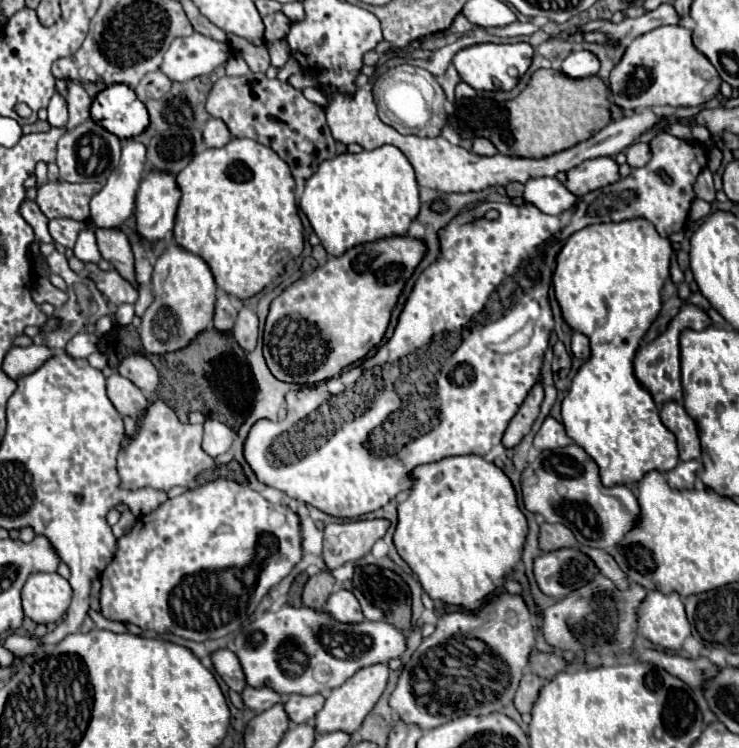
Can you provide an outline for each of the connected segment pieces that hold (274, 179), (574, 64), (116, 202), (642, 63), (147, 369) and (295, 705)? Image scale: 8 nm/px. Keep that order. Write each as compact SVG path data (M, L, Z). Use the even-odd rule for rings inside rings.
M233 138L223 148L207 148L205 152L195 156L187 164L185 170L181 170L177 174L177 186L181 190L181 202L179 202L179 210L177 210L177 216L175 216L175 230L173 230L175 232L175 242L179 246L183 246L185 250L201 256L209 264L217 286L221 290L225 290L227 294L237 296L239 300L247 300L247 298L259 294L265 286L269 286L273 282L275 276L279 276L279 272L283 270L283 266L289 258L297 258L303 252L305 237L303 224L301 224L301 218L299 218L299 210L297 210L297 202L295 202L295 180L289 172L289 166L271 148L267 148L267 146L263 146L255 140L249 140L249 138Z
M573 52L561 62L561 72L567 74L567 78L591 78L599 70L599 60L587 52Z
M127 140L121 150L121 164L111 172L105 186L91 198L91 220L95 226L115 228L121 226L133 214L135 194L139 190L143 170L145 170L145 146L137 140Z
M661 26L627 46L621 62L611 72L611 102L629 112L641 106L699 106L713 100L719 86L721 78L715 66L691 42L691 30Z
M133 354L133 356L127 356L117 372L125 378L129 378L137 388L141 388L143 392L155 392L157 384L159 384L159 374L155 370L155 366L145 358L145 356L139 356L139 354Z
M291 694L289 700L285 702L285 712L291 718L291 722L301 724L301 722L313 722L317 712L325 706L325 694Z

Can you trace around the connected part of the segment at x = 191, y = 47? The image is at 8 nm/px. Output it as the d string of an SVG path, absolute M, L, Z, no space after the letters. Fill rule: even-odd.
M193 32L191 36L175 38L169 46L161 70L175 82L185 82L197 76L207 76L231 58L227 42Z

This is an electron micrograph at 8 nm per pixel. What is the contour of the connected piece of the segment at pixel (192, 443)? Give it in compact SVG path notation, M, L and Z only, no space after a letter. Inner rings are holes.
M143 416L135 436L121 448L117 458L117 470L123 488L153 486L169 492L173 486L187 486L203 470L213 468L213 458L201 450L203 426L181 424L177 416Z

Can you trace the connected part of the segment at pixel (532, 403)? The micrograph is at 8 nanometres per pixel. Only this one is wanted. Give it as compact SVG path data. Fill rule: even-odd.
M541 380L531 388L531 392L527 394L525 402L521 404L519 412L511 418L505 434L503 434L503 444L505 448L513 448L521 442L521 438L531 430L535 418L539 416L539 406L543 402L543 386Z

